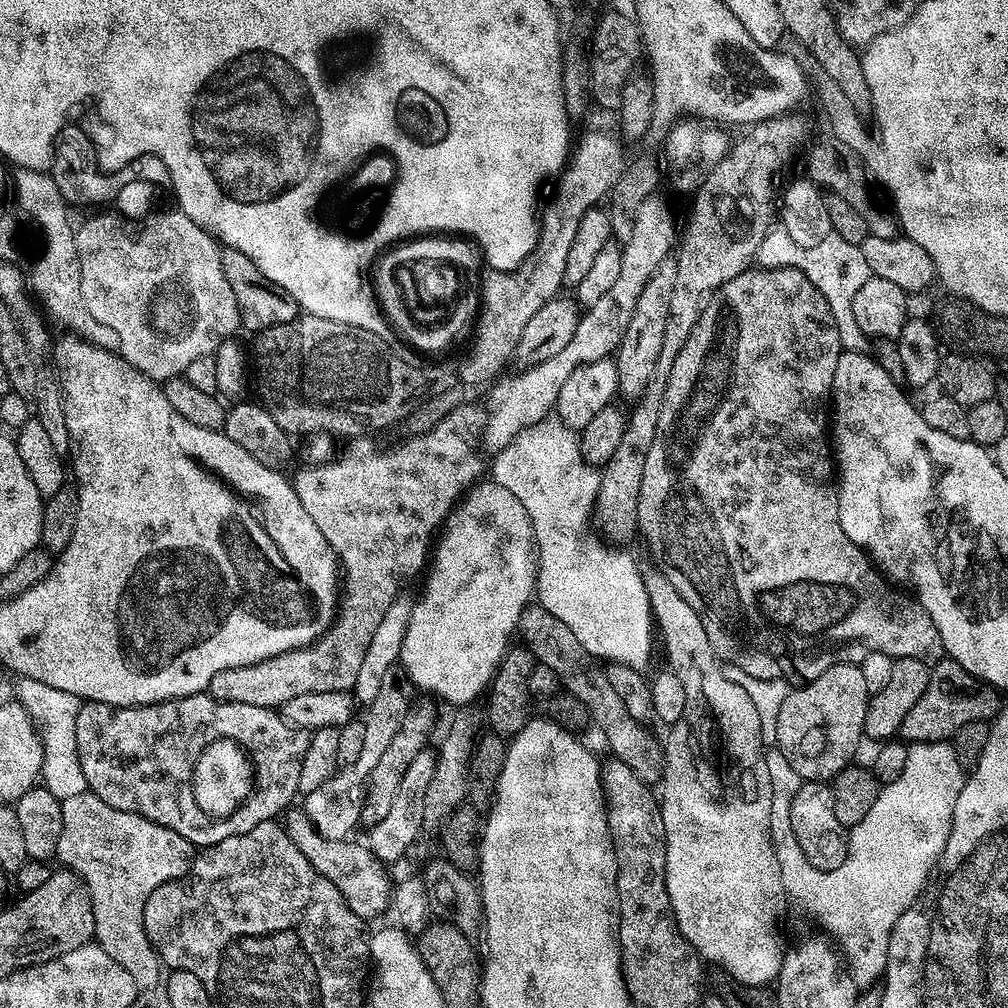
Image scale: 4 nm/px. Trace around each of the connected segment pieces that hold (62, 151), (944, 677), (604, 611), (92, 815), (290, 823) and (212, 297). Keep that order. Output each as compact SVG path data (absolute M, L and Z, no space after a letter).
M68 125L56 136L50 175L55 178L55 185L58 186L64 200L75 207L113 203L121 188L138 180L150 182L162 190L169 189L172 184L169 168L156 155L140 155L125 167L114 172L106 172L100 167L96 145L79 125Z
M941 658L931 665L926 690L902 721L899 739L909 745L951 741L957 730L966 726L966 722L991 721L1002 707L1002 701L996 696L999 695L987 684L980 683L966 670L962 670L958 662Z
M549 414L544 420L526 426L522 434L515 436L496 455L496 461L490 464L491 479L506 486L506 490L510 490L510 494L522 502L532 523L532 539L538 553L535 599L577 636L578 642L586 646L591 656L647 673L648 663L652 660L654 621L652 607L646 598L646 586L642 586L638 560L620 548L596 548L588 552L592 548L588 519L592 516L592 507L596 508L598 504L602 476L597 465L584 460L577 429Z
M92 792L74 794L74 798L60 801L62 806L62 838L58 838L55 859L61 860L63 867L76 873L80 881L88 888L90 902L94 906L94 926L96 927L95 943L99 944L126 974L133 976L135 972L156 972L156 962L160 955L154 950L150 938L144 929L144 911L146 898L171 880L178 880L188 872L194 859L194 847L182 834L174 834L166 826L154 822L150 818L142 818L133 812L118 810L114 806L106 806L102 798Z
M296 806L288 808L282 825L294 846L298 846L298 850L306 856L306 862L310 862L310 866L314 866L314 870L318 870L322 878L328 878L338 888L338 894L346 898L346 906L350 906L354 914L358 914L366 922L372 922L375 916L389 911L394 891L394 884L389 879L389 869L367 846L363 843L355 844L352 838L324 838L311 824L307 814Z
M109 210L109 212L102 213L101 216L90 217L84 225L76 228L76 245L82 270L82 298L86 302L86 310L90 310L90 314L94 314L94 318L98 318L98 322L102 322L102 326L110 326L110 330L118 333L119 355L123 356L126 362L130 362L130 366L134 366L151 380L163 382L183 374L186 366L190 366L190 362L194 362L194 358L213 355L216 348L224 340L235 337L236 328L241 327L238 302L234 298L234 290L230 286L230 282L226 282L226 274L222 266L221 245L216 237L211 236L205 228L198 227L182 211L159 212L159 210L153 210L140 220L132 220L129 217L121 216L115 210Z

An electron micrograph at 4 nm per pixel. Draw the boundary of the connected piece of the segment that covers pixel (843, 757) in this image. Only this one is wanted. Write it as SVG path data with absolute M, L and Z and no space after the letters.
M839 664L826 674L793 687L788 697L782 702L782 706L776 712L775 743L780 752L790 758L790 766L798 770L801 781L804 782L828 782L840 773L843 768L853 763L852 755L856 752L860 740L864 736L864 723L866 722L866 710L868 709L869 693L866 688L862 670L855 664Z

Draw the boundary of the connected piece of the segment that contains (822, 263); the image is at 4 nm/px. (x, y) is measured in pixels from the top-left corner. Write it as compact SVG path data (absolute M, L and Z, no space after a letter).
M773 226L766 234L766 238L762 238L762 246L758 246L754 260L764 270L797 268L818 289L830 306L830 314L834 314L834 322L838 326L841 345L849 352L869 351L869 339L854 322L854 294L862 290L864 283L872 275L870 266L866 266L866 258L860 245L852 245L831 231L818 246L801 247L787 236L787 230L781 226Z

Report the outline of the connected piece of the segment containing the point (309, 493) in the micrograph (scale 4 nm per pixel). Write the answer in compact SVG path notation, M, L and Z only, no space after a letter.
M464 404L446 413L433 428L417 436L408 436L397 444L379 444L376 438L349 439L348 449L340 457L329 458L324 463L309 463L309 468L302 469L294 476L292 488L298 494L298 502L302 502L306 514L310 514L318 530L322 530L322 538L326 538L332 548L342 573L342 587L338 592L338 607L332 623L327 631L305 648L295 648L257 664L214 674L206 690L207 695L222 702L242 702L278 710L297 694L351 693L375 630L401 595L400 584L425 571L434 544L434 533L447 520L464 493L483 477L480 476L483 472L485 475L486 460L484 464L480 448L476 445L485 424L486 412L483 407Z

